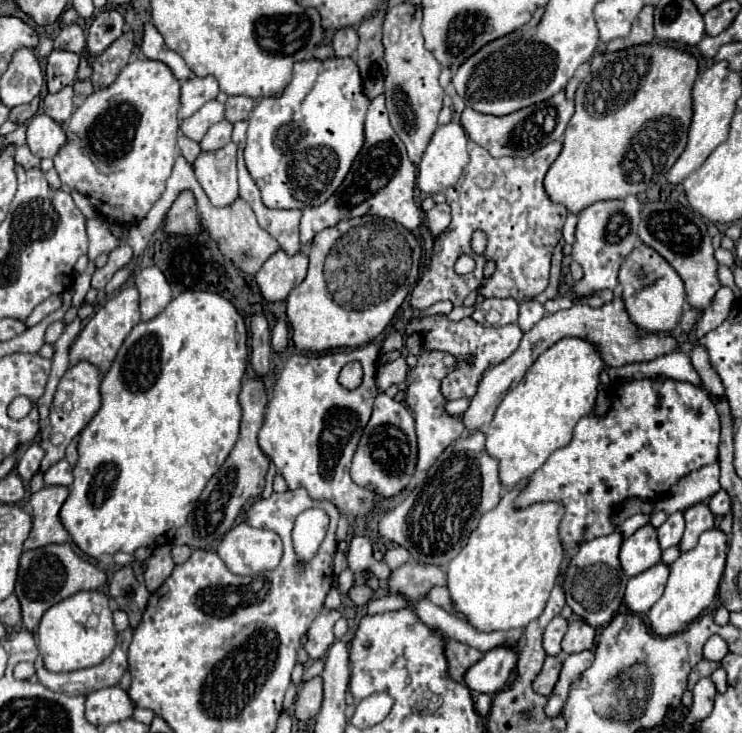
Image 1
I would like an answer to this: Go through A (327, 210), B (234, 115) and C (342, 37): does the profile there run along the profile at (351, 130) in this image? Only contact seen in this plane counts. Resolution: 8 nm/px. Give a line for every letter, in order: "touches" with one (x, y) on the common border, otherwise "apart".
A: touches (351, 165)
B: touches (251, 111)
C: touches (344, 56)

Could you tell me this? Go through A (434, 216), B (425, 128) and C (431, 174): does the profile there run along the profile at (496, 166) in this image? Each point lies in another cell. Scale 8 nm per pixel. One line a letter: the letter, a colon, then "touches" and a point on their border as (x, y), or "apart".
A: touches (450, 219)
B: apart
C: touches (461, 171)

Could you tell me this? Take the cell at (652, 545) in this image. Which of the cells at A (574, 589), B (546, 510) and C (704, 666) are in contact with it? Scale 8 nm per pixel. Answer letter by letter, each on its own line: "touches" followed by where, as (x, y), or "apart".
A: touches (619, 560)
B: apart
C: apart

